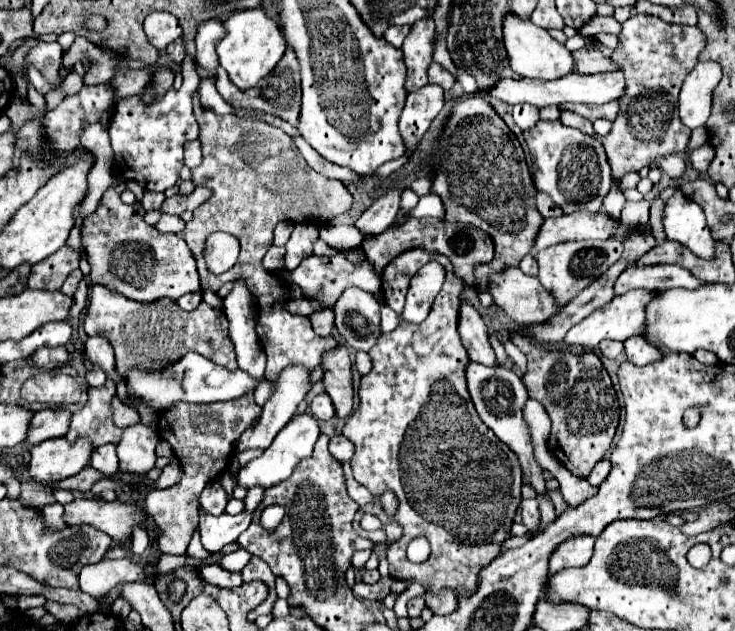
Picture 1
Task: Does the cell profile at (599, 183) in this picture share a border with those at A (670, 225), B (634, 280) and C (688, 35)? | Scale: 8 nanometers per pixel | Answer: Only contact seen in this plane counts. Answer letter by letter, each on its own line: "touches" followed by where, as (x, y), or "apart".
A: apart
B: apart
C: touches (607, 158)

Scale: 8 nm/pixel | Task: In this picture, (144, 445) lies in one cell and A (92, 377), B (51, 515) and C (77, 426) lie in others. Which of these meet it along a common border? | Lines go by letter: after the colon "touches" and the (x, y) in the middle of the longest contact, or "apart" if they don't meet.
A: apart
B: apart
C: touches (121, 437)

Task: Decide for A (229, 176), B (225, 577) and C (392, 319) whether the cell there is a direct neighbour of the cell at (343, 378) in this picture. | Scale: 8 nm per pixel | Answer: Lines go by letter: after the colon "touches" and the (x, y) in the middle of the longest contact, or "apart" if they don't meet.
A: touches (327, 352)
B: apart
C: apart

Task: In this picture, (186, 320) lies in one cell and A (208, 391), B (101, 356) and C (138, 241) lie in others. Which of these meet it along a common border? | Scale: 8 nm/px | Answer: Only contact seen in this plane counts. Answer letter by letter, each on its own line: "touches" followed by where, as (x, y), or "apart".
A: touches (148, 369)
B: touches (112, 349)
C: touches (131, 298)

